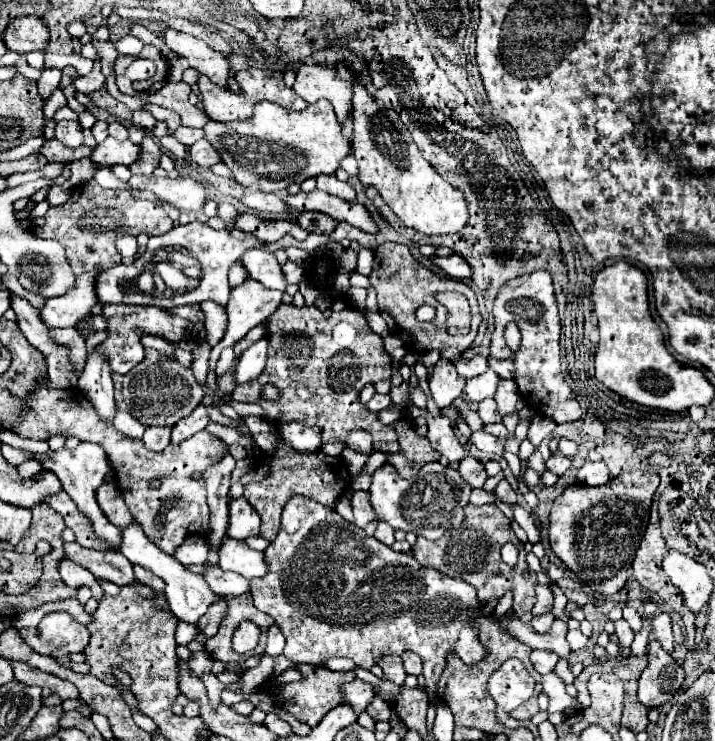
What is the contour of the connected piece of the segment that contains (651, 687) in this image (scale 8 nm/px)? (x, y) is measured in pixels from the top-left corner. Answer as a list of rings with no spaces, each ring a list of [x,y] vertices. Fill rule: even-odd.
[[[658,640],[648,646],[648,668],[640,676],[638,700],[646,708],[656,708],[674,698],[684,680],[684,670],[674,658],[660,648]]]

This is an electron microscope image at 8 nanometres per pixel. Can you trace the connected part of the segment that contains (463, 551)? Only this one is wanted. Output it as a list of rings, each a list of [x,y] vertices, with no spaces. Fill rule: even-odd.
[[[468,504],[464,508],[464,522],[460,528],[452,530],[452,532],[446,532],[440,540],[432,542],[432,540],[426,540],[426,538],[418,538],[416,540],[416,546],[412,550],[414,558],[422,564],[422,566],[430,566],[430,568],[438,568],[442,574],[446,576],[452,576],[456,580],[464,580],[468,584],[472,584],[478,592],[478,600],[480,604],[488,606],[490,602],[494,600],[500,600],[508,590],[514,592],[514,612],[518,616],[522,616],[524,612],[530,612],[536,598],[534,598],[534,586],[536,586],[536,574],[532,572],[532,580],[524,580],[522,578],[522,570],[526,570],[526,562],[524,562],[524,544],[518,542],[518,548],[520,548],[520,560],[516,566],[508,566],[502,562],[500,558],[500,548],[506,544],[506,542],[512,542],[514,540],[514,532],[512,528],[508,526],[510,520],[502,514],[500,508],[496,506],[472,506]]]

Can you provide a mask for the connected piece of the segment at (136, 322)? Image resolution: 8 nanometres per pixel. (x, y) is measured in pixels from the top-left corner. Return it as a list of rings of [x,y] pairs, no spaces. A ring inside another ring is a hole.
[[[104,304],[104,316],[108,318],[108,338],[104,340],[104,350],[110,360],[110,368],[114,372],[130,372],[142,358],[144,358],[144,348],[140,344],[140,338],[144,334],[160,334],[162,338],[168,340],[182,340],[188,336],[188,328],[192,328],[192,322],[170,316],[162,308],[156,306],[132,306],[132,304]]]

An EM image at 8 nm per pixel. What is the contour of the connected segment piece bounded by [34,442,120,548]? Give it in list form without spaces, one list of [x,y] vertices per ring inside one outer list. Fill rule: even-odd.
[[[80,442],[74,450],[58,450],[58,452],[48,452],[48,454],[34,454],[36,460],[40,460],[44,464],[46,470],[54,472],[64,490],[68,492],[68,496],[76,502],[78,510],[82,514],[86,514],[92,524],[94,524],[94,532],[100,540],[106,540],[110,542],[114,548],[120,548],[120,528],[116,528],[114,524],[108,522],[108,518],[104,516],[104,512],[98,508],[96,504],[96,498],[94,498],[94,490],[104,482],[106,478],[106,472],[110,470],[108,468],[108,458],[106,458],[106,452],[100,448],[100,444],[92,444],[92,442]]]

